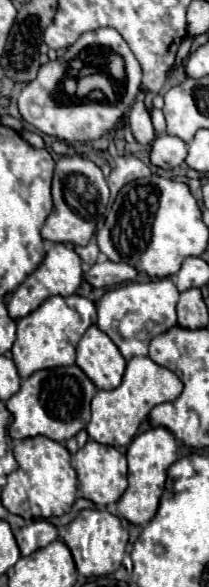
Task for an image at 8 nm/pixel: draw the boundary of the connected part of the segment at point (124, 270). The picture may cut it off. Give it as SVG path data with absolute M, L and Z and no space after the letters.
M112 261L94 263L84 273L84 281L88 281L96 289L114 287L114 285L120 285L120 283L126 283L126 281L134 281L134 277L136 277L136 269L132 269L130 265L112 263Z

